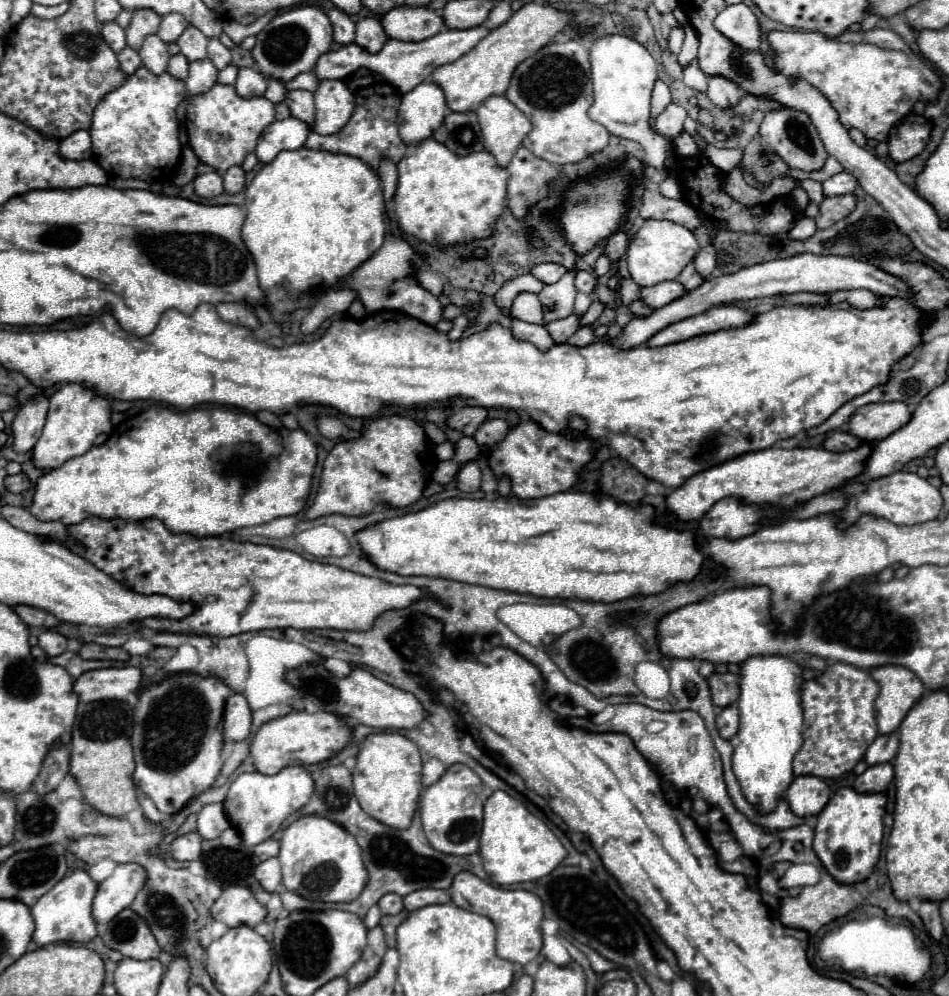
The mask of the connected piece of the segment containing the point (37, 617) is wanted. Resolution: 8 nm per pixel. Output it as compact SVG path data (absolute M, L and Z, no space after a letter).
M24 604L14 606L14 612L16 612L28 626L34 626L34 628L40 628L40 626L44 624L44 618L46 618L46 612L44 612L44 610L34 608L34 606L24 606Z

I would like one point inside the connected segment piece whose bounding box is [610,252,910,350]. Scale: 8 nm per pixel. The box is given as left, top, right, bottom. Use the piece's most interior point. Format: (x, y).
(806, 272)

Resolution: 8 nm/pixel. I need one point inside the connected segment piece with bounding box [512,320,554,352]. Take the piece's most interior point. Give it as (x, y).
(538, 335)

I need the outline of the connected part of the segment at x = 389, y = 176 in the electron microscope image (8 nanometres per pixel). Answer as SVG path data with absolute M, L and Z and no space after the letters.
M384 158L384 160L380 162L378 176L380 176L382 186L384 186L384 200L386 200L386 204L390 206L390 200L394 198L396 184L398 184L398 172L396 172L396 164L394 164L394 162L390 162L388 158Z

